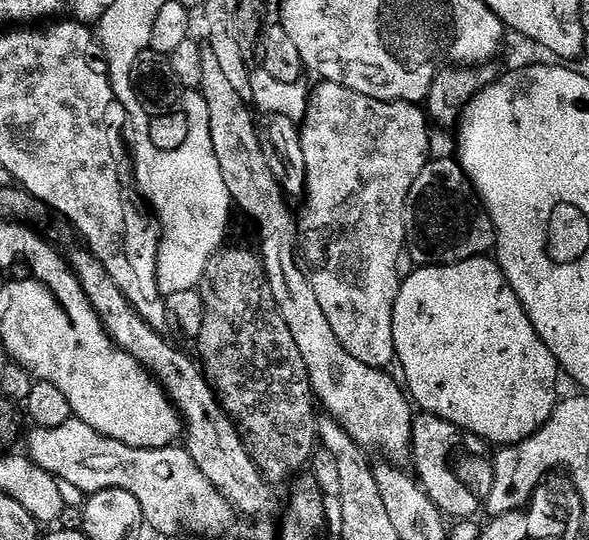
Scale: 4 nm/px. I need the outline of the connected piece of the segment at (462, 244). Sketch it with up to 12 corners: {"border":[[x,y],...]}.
{"border":[[454,157],[428,161],[403,205],[420,266],[486,255],[495,225]]}

